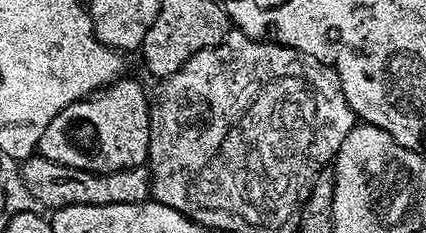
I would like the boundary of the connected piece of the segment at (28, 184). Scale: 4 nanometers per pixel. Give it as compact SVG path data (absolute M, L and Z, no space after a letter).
M34 154L20 165L25 188L42 204L42 209L56 210L67 206L115 206L116 204L143 204L150 199L153 178L148 167L124 168L114 172L92 172L73 169L66 164Z

